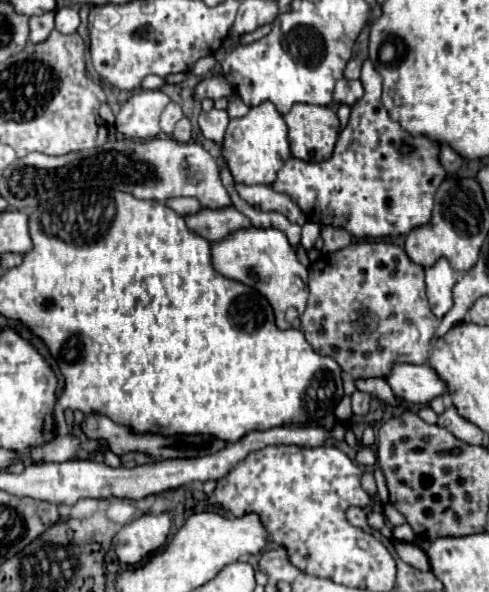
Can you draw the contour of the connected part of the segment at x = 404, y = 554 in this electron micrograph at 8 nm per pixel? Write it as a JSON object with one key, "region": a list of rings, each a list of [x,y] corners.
{"region":[[[392,540],[392,544],[394,544],[398,556],[406,564],[410,564],[410,566],[422,570],[422,572],[428,572],[430,570],[430,568],[426,568],[426,552],[420,546],[410,544],[410,542],[398,542],[398,540]]]}

